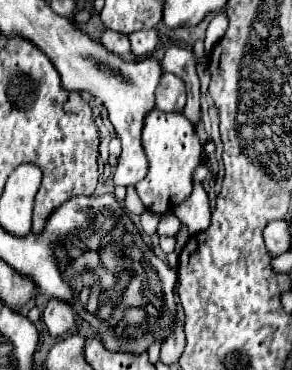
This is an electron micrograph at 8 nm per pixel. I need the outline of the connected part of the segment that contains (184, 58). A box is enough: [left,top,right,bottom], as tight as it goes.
[161,46,201,126]

